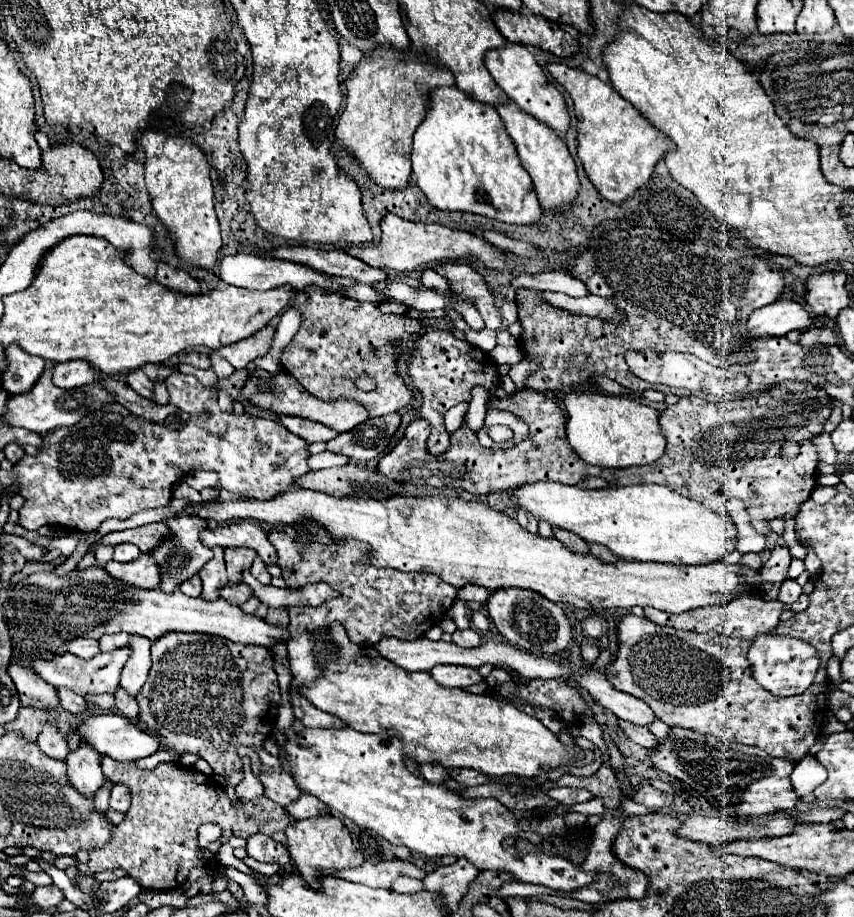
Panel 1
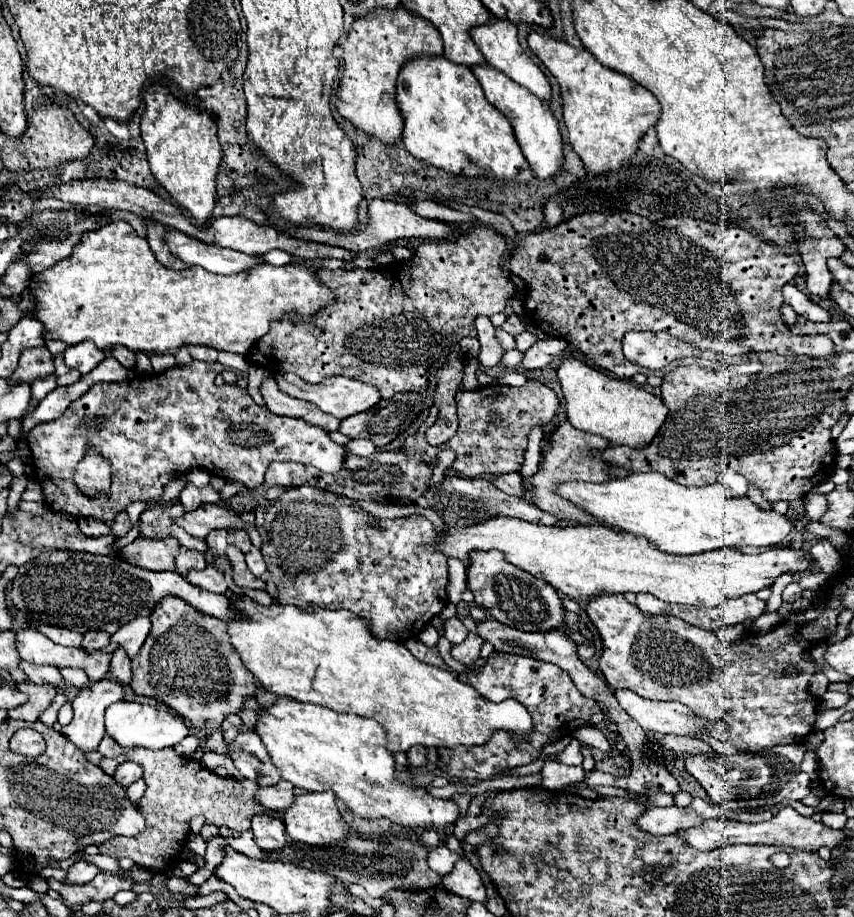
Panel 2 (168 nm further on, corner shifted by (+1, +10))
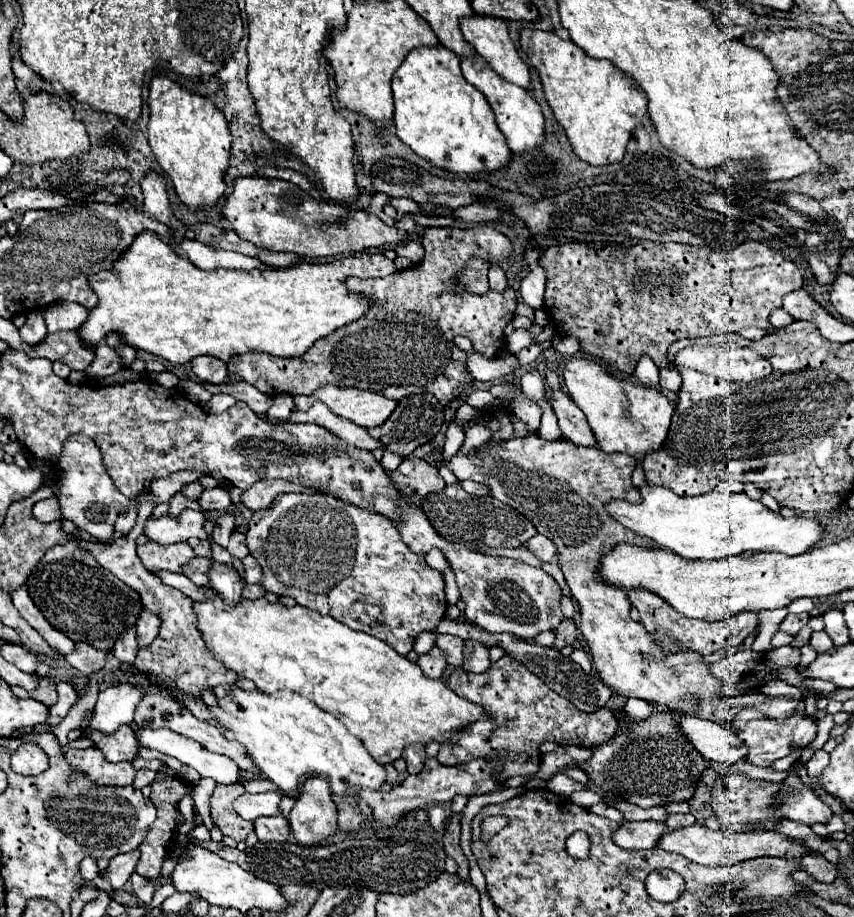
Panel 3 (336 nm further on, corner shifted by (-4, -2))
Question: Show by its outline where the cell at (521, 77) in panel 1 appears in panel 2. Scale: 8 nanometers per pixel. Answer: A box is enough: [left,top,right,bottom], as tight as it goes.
[471,18,551,102]

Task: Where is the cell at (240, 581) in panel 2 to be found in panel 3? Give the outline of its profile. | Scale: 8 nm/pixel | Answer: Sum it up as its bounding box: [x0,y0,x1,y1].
[210,540,244,576]

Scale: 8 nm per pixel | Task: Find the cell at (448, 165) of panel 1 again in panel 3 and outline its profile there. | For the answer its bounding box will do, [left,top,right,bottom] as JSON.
[392,46,510,172]

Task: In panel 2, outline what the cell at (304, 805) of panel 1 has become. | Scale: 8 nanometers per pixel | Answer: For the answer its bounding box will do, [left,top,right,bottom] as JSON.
[255,780,295,810]

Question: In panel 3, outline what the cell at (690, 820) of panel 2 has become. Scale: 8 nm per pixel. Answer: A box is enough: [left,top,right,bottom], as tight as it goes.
[612,822,668,850]

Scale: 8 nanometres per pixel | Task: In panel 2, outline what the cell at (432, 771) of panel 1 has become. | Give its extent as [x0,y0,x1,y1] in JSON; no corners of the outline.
[407,746,427,766]

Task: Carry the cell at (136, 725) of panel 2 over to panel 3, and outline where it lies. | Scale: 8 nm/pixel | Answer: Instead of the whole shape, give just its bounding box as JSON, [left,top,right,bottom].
[136,728,244,784]

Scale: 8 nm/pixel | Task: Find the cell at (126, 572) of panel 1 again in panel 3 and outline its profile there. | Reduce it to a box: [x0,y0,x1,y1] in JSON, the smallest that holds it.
[138,542,196,572]

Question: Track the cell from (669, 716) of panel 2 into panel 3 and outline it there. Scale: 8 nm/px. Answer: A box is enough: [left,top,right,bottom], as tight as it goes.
[680,716,748,766]

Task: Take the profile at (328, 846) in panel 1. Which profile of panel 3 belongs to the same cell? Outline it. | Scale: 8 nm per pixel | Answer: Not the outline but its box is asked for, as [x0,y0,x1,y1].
[290,776,338,846]

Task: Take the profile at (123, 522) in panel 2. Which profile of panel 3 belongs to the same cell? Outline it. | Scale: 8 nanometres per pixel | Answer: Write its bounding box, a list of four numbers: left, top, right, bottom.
[116,508,136,534]

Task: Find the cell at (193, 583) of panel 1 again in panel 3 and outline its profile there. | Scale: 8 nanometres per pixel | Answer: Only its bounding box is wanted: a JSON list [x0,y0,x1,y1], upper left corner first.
[182,556,212,586]

